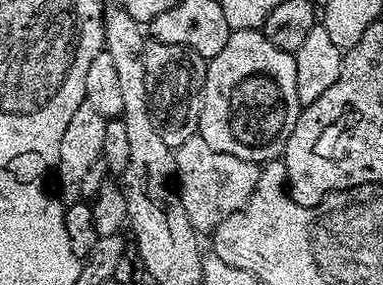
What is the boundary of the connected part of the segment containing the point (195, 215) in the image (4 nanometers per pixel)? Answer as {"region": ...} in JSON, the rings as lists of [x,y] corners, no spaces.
{"region":[[[197,134],[175,151],[175,170],[177,194],[189,221],[196,232],[210,233],[234,211],[247,204],[259,180],[261,167],[258,163],[241,161],[241,157],[209,149],[209,145],[205,145],[203,138]]]}

